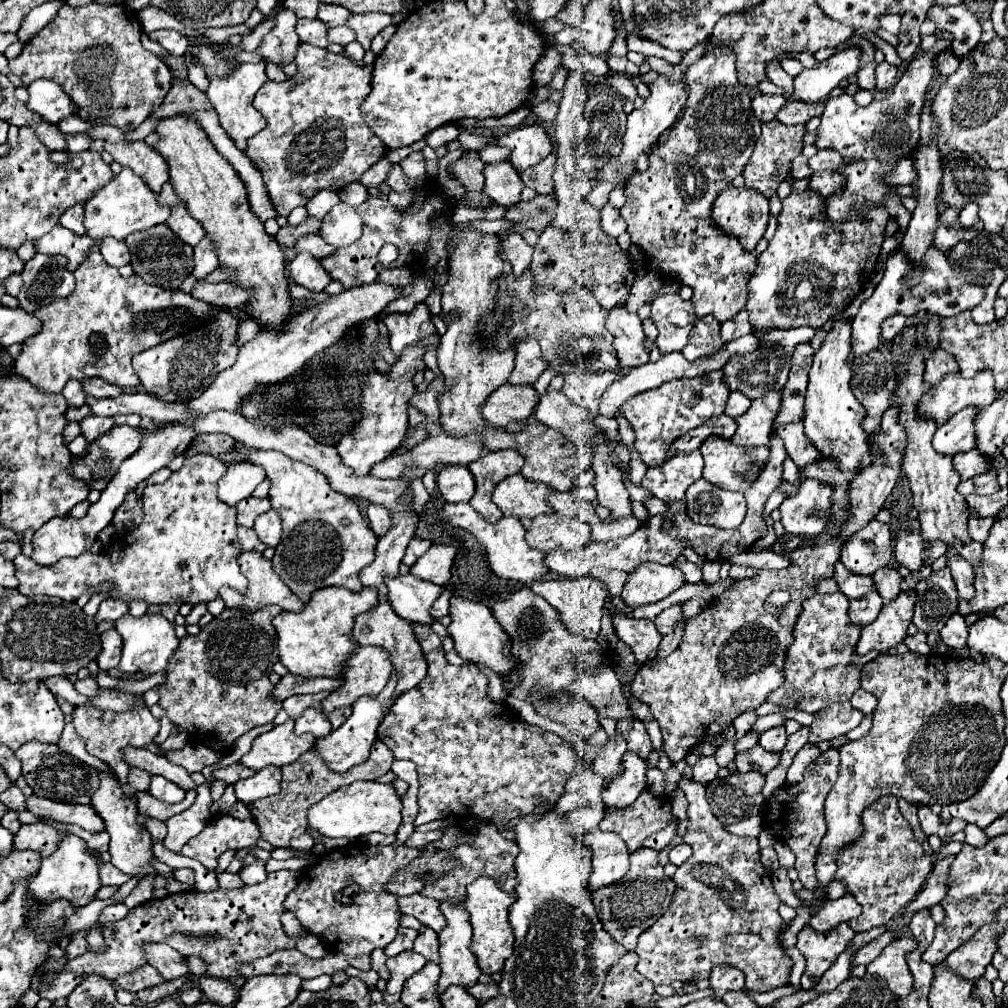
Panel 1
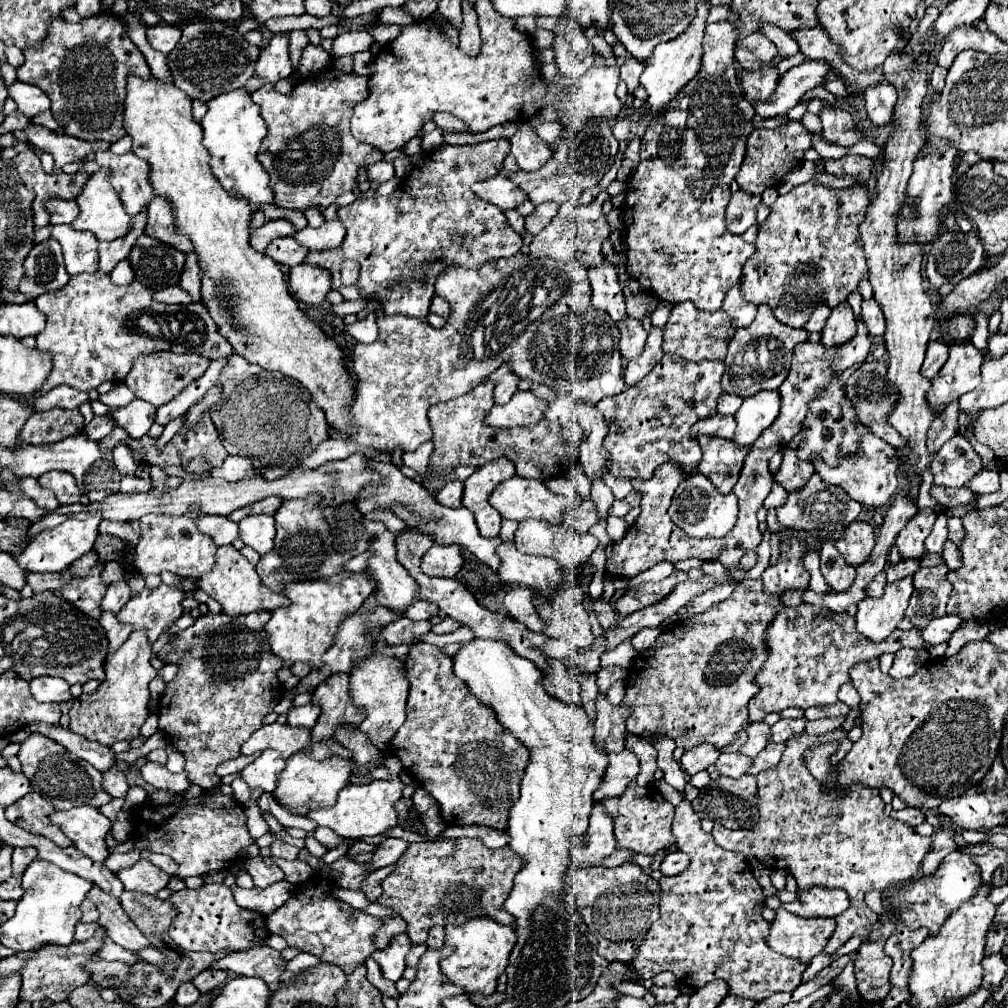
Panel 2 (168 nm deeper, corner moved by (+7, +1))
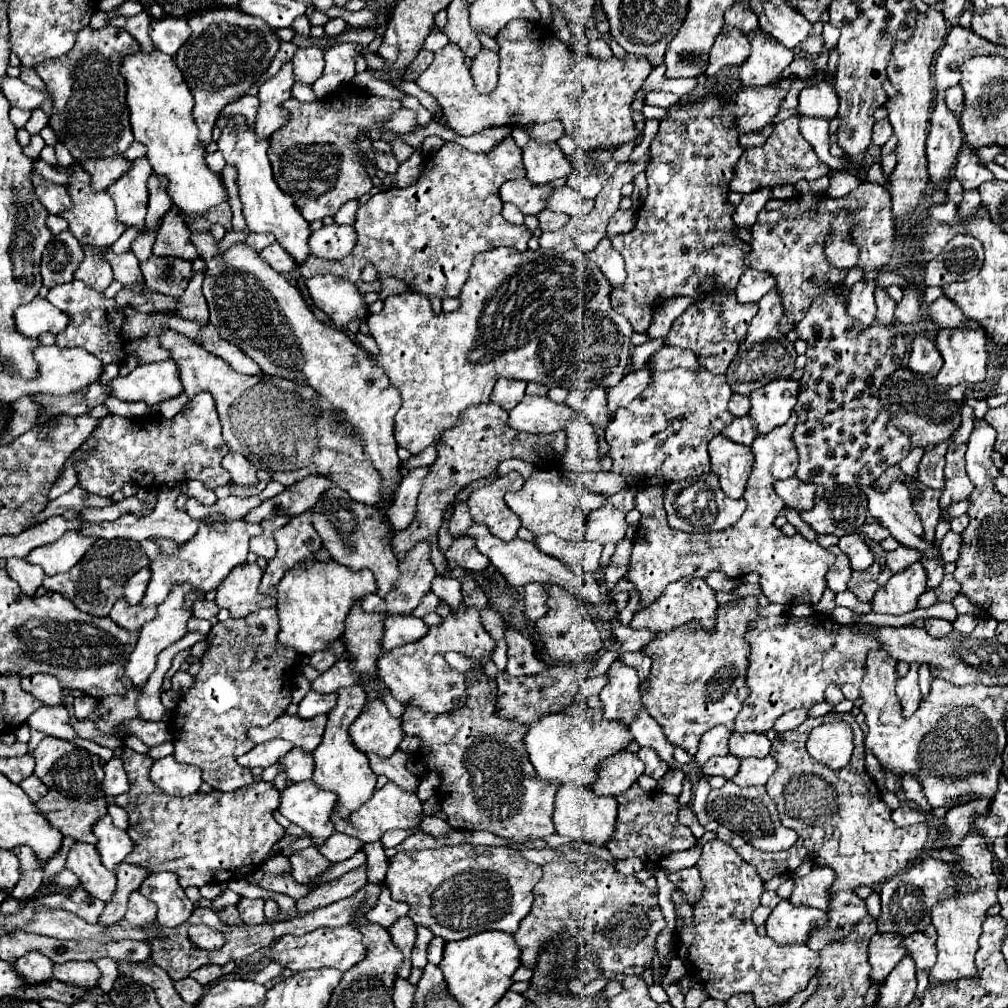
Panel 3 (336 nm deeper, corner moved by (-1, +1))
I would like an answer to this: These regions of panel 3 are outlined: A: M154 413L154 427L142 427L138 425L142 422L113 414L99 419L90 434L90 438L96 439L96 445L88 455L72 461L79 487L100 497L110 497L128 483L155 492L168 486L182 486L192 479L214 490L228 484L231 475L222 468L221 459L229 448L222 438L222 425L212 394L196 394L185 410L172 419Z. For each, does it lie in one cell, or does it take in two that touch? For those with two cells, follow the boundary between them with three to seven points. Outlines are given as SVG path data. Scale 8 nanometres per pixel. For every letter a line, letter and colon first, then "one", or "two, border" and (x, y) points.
A: one

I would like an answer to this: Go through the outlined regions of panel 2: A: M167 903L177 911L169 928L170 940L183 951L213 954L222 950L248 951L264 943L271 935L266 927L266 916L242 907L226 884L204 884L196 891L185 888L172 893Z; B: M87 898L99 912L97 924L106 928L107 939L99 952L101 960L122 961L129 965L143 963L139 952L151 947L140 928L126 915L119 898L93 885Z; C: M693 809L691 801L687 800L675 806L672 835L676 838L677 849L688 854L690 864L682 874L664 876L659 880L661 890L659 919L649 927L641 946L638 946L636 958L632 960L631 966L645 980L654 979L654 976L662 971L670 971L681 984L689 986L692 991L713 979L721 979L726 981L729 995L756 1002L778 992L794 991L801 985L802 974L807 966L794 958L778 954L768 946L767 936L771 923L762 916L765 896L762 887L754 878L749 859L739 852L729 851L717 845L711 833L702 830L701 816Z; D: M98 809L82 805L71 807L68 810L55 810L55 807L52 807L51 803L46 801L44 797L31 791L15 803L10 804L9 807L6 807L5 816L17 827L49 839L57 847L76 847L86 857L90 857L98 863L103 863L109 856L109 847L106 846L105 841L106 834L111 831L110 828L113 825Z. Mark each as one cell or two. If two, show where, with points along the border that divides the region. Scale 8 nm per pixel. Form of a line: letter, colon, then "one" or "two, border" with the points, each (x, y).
A: one
B: two, border (107, 938), (111, 938), (121, 947), (131, 952), (138, 962)
C: one
D: two, border (55, 810), (48, 819), (60, 829), (72, 845)

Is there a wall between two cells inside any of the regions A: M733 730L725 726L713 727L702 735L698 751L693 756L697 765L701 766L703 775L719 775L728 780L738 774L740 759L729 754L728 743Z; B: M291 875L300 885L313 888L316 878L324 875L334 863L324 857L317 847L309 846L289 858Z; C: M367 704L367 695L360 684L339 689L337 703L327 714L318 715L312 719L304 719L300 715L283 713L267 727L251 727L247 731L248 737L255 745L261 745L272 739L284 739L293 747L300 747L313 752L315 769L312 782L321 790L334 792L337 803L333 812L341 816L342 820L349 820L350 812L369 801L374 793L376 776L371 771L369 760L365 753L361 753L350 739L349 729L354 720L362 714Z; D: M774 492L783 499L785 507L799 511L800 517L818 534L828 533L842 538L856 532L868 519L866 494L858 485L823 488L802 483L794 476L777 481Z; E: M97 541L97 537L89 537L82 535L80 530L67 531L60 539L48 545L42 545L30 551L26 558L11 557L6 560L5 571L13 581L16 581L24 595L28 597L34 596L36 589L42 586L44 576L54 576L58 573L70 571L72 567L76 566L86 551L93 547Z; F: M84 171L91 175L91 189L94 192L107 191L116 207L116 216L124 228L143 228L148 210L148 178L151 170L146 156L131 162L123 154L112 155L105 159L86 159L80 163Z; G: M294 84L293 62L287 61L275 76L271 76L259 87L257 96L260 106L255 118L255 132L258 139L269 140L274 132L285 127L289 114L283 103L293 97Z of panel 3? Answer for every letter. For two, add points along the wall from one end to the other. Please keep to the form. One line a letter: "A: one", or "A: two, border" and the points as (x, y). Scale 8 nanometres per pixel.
A: two, border (728, 754), (714, 755), (704, 764), (700, 765)
B: one
C: two, border (327, 713), (327, 721), (322, 738), (312, 751)
D: two, border (817, 486), (814, 491), (813, 506), (808, 510), (801, 510), (799, 512)
E: two, border (24, 558), (31, 564), (38, 565), (45, 575)
F: two, border (132, 162), (129, 169), (112, 182), (107, 190)
G: one

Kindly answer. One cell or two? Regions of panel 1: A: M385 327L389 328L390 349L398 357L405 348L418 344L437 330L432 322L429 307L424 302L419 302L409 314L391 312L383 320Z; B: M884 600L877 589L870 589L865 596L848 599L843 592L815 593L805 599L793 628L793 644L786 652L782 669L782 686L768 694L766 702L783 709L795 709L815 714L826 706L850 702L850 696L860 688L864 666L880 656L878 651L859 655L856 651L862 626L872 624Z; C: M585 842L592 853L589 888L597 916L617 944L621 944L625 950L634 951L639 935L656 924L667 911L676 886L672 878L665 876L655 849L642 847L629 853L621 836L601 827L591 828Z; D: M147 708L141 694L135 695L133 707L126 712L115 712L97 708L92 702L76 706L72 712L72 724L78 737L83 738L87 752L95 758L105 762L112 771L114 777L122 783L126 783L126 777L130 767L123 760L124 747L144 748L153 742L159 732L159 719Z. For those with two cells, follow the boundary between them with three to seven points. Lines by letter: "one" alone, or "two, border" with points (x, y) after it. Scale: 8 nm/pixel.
A: one
B: two, border (849, 599), (847, 608), (848, 618), (853, 624), (861, 627)
C: two, border (630, 853), (626, 872), (613, 883), (608, 883), (592, 891)
D: one

